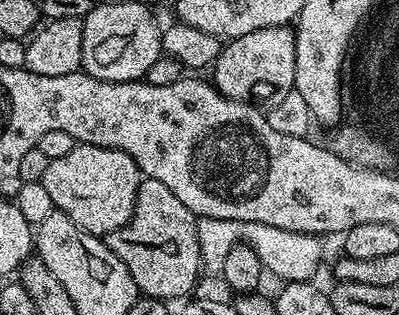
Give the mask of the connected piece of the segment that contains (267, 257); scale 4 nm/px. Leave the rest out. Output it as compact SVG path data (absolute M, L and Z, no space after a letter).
M201 216L196 221L196 233L198 234L200 262L205 273L219 274L226 262L226 254L230 254L230 250L234 250L237 244L249 240L250 247L262 262L265 273L273 272L280 282L311 281L312 276L317 275L318 269L312 265L313 233L311 232L291 232L290 230L278 230L278 226L266 226L258 222Z

